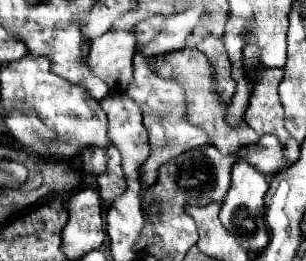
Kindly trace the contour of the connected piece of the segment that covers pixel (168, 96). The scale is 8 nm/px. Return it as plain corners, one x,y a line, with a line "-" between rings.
140,52
134,56
134,80
126,88
126,94
142,108
142,114
144,114
144,124
146,124
148,138
150,138
150,158
142,164
140,174
142,174
144,184
154,186
158,168
162,164
166,164
174,156
180,156
182,152
210,144
210,140
208,140
206,132
202,132
202,128
184,120
184,92
178,86
178,82
162,80
156,72
152,72
150,60
152,58
142,56

